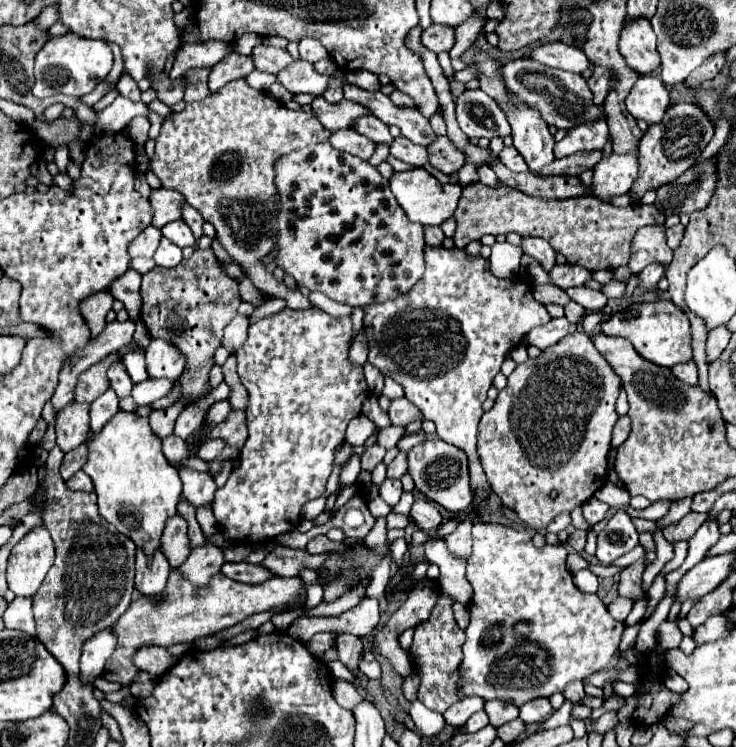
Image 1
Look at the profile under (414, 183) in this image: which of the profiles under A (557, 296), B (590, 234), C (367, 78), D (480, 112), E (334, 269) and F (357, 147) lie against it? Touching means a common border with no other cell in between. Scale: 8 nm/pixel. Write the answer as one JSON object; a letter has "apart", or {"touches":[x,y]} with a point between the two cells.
{"A":"apart","B":{"touches":[457,201]},"C":"apart","D":"apart","E":{"touches":[401,207]},"F":"apart"}

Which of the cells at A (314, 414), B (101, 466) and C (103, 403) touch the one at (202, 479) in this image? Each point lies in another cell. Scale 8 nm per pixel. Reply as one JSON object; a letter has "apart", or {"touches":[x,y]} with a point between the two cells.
{"A":{"touches":[214,497]},"B":{"touches":[181,482]},"C":"apart"}

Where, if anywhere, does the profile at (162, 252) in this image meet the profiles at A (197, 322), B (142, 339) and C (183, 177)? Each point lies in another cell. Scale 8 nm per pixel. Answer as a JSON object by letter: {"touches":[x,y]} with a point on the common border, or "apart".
{"A":{"touches":[169,267]},"B":"apart","C":"apart"}

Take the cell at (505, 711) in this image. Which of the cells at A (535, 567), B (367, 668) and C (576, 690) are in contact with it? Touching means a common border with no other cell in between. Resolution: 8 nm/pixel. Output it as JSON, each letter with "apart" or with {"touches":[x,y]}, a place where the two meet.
{"A":{"touches":[502,700]},"B":"apart","C":"apart"}

